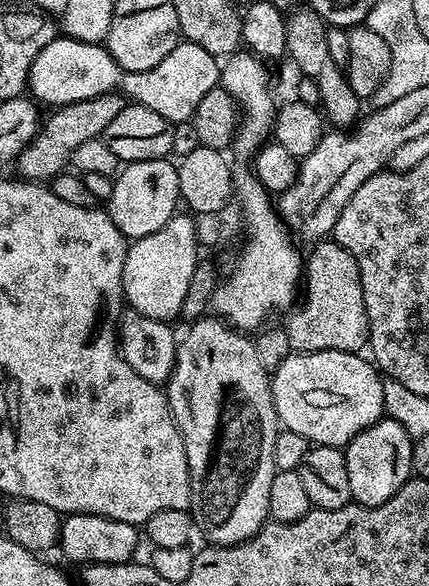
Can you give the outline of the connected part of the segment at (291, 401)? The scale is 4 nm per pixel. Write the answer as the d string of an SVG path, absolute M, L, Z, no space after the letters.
M313 351L312 353L292 352L270 374L271 394L279 424L283 429L304 437L311 445L333 445L345 447L365 427L384 416L383 382L380 370L366 356L358 352Z

